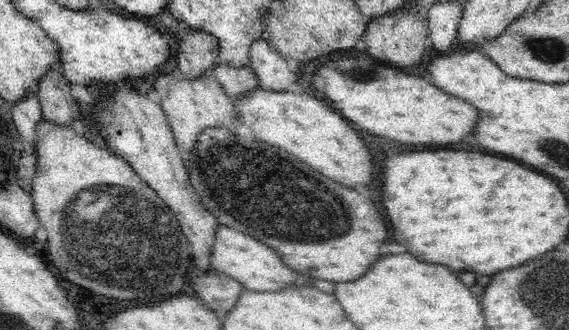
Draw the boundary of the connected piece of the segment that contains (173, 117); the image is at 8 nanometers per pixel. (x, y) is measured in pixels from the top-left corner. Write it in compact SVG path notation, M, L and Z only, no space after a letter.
M211 72L203 73L197 78L184 78L181 80L174 78L171 73L162 74L155 78L152 88L159 92L159 96L161 96L160 105L164 110L167 123L169 124L169 127L171 127L171 131L174 133L176 145L184 154L191 152L195 148L196 138L204 129L230 129L235 133L233 128L239 125L239 119L234 115L235 105L233 104L232 98L227 96L227 93L222 89L222 85L217 82L217 79L213 77Z

